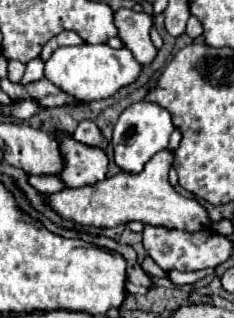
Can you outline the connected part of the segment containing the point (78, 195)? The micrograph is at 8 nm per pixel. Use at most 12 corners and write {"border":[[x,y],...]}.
{"border":[[163,149],[143,173],[47,193],[67,221],[99,229],[139,221],[187,233],[207,209],[167,181]]}

